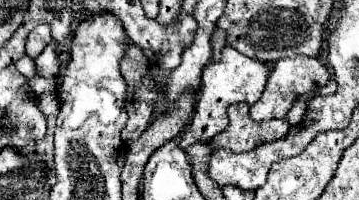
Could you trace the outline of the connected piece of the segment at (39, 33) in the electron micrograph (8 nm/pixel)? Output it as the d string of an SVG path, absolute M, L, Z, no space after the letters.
M40 24L36 26L28 38L26 38L26 54L30 58L36 58L48 44L50 44L52 36L50 36L50 26L48 24Z

